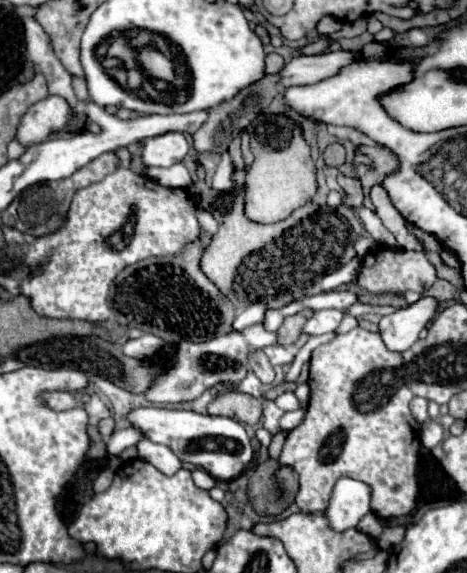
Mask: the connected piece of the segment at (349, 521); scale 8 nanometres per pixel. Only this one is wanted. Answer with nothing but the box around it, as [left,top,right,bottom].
[326,478,372,532]

